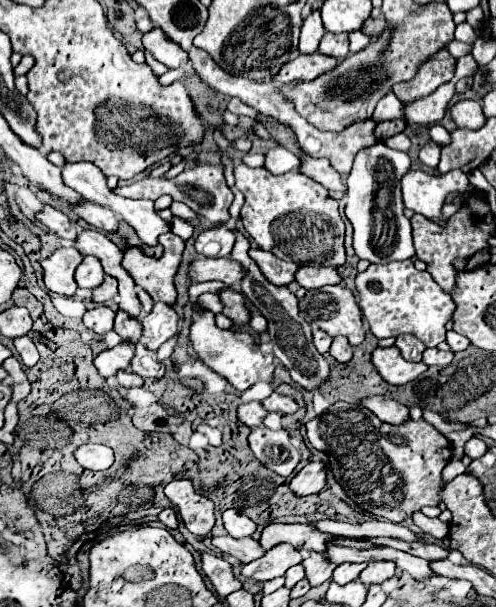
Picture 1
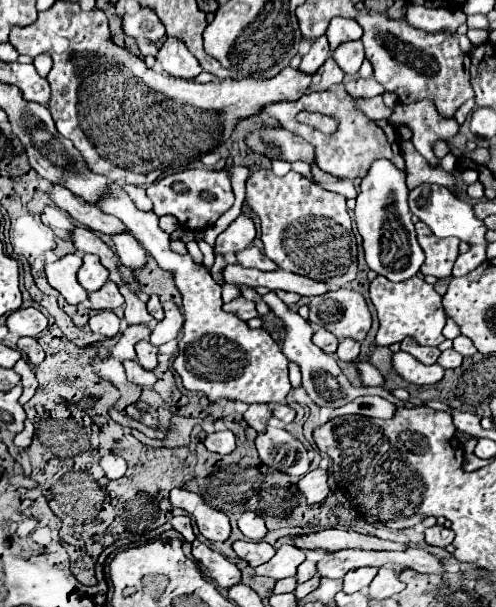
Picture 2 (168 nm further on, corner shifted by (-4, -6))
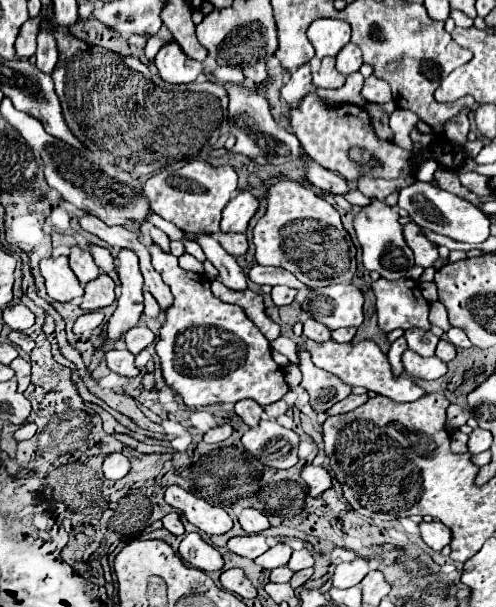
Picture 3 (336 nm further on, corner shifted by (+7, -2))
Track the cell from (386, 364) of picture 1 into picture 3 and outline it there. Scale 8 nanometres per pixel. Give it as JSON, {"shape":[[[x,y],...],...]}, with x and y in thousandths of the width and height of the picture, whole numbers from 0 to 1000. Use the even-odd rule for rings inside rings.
{"shape":[[[819,575],[810,582],[810,598],[815,608],[831,618],[831,621],[847,621],[847,624],[883,624],[899,614],[899,598],[887,595],[883,588],[847,588],[835,578]]]}

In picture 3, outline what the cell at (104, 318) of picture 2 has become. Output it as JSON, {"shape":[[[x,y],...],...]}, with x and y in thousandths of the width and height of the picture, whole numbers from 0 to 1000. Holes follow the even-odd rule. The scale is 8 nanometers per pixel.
{"shape":[[[177,512],[169,519],[161,519],[149,532],[149,549],[165,552],[173,545],[190,545],[194,539],[202,539],[210,529],[210,516],[206,512]]]}

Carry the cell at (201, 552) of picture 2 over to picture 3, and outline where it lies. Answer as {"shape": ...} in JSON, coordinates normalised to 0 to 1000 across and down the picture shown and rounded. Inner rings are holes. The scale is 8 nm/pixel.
{"shape":[[[379,878],[367,895],[363,895],[363,918],[395,934],[395,937],[407,937],[415,944],[427,944],[427,941],[444,941],[452,934],[452,921],[448,914],[440,911],[435,901],[419,898],[399,878]]]}

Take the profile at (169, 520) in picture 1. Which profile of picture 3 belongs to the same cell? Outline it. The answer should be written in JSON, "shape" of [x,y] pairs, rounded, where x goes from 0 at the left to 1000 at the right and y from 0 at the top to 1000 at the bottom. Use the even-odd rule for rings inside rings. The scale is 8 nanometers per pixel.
{"shape":[[[339,845],[335,852],[327,852],[327,862],[347,881],[371,881],[371,865],[367,865],[359,845]]]}

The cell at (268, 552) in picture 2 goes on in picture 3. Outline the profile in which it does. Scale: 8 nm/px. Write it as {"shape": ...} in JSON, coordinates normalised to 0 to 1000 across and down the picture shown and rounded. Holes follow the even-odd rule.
{"shape":[[[492,881],[492,885],[468,885],[460,891],[460,904],[476,914],[488,914],[496,921],[516,921],[540,904],[540,891],[532,881]]]}

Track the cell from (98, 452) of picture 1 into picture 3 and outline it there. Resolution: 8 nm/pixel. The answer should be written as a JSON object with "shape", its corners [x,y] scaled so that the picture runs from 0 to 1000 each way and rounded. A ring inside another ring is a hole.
{"shape":[[[222,746],[210,753],[206,776],[218,789],[246,789],[262,776],[262,759],[246,746]]]}

